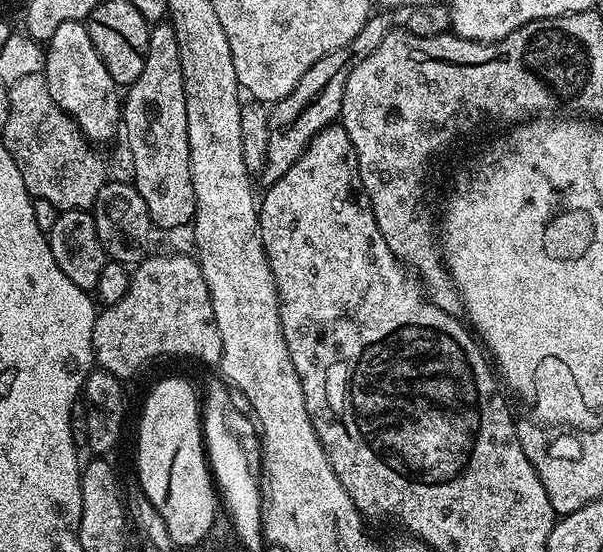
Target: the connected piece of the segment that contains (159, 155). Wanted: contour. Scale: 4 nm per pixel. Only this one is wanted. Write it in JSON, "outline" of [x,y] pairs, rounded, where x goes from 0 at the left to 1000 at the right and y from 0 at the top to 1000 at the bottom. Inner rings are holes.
{"outline":[[[262,40],[249,54],[240,123],[209,163],[201,226],[207,241],[211,234],[211,263],[217,268],[217,299],[224,304],[221,333],[240,364],[252,409],[297,415],[323,391],[300,103],[282,40]]]}

